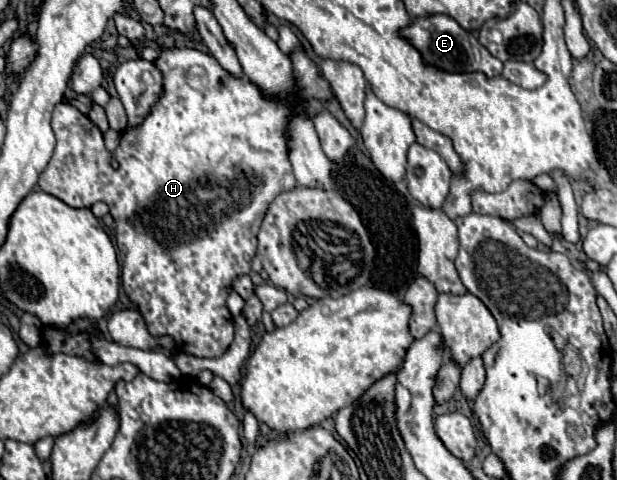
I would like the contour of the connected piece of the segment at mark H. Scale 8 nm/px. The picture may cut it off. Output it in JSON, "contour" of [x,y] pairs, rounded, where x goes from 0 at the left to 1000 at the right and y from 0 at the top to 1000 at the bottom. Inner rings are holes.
{"contour":[[[263,98],[263,115],[253,127],[253,135],[266,156],[266,194],[263,194],[259,210],[250,219],[250,227],[237,240],[237,248],[227,265],[204,269],[198,277],[194,306],[185,319],[172,315],[165,277],[146,252],[143,240],[130,235],[113,215],[94,215],[88,223],[84,248],[88,248],[88,277],[91,277],[91,310],[88,310],[81,340],[65,360],[62,385],[68,390],[68,398],[100,415],[104,423],[110,423],[113,431],[123,431],[123,435],[149,431],[156,419],[169,419],[178,431],[178,448],[188,460],[188,510],[191,510],[191,535],[194,535],[194,552],[198,552],[198,594],[230,598],[230,644],[240,644],[240,690],[246,698],[279,698],[292,715],[295,735],[308,735],[314,744],[357,744],[357,740],[363,740],[363,731],[373,723],[373,715],[379,706],[379,665],[366,640],[366,619],[376,602],[376,585],[389,569],[405,569],[405,544],[415,531],[415,490],[418,490],[425,452],[431,444],[431,427],[438,427],[438,419],[451,402],[457,402],[457,394],[473,394],[480,385],[480,373],[470,352],[470,335],[464,327],[464,252],[470,248],[470,219],[467,219],[467,210],[431,206],[425,198],[425,190],[412,173],[405,173],[399,160],[392,160],[392,165],[373,160],[373,152],[366,152],[366,144],[360,144],[360,135],[353,135],[353,127],[344,115],[324,110],[318,102]],[[318,140],[324,140],[331,148],[331,169],[324,169],[324,177],[314,181],[308,173],[305,156],[327,152],[327,148],[318,148]],[[178,331],[188,331],[194,340],[194,348],[188,356],[178,348]]]}

